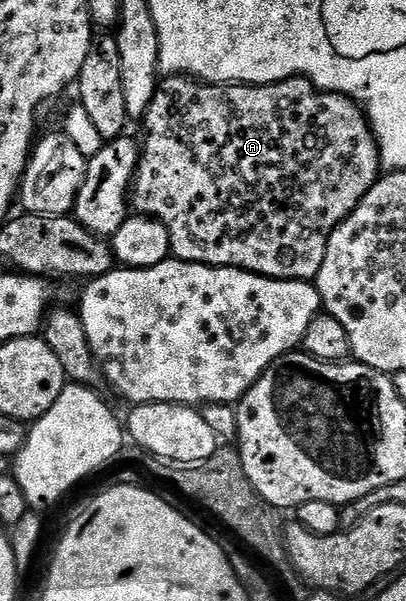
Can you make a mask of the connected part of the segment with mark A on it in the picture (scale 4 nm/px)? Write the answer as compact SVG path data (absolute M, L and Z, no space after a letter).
M165 76L158 83L151 106L145 111L144 124L145 144L143 140L143 151L131 185L132 211L163 222L169 235L170 253L176 259L208 264L211 268L241 268L244 272L254 272L256 276L268 276L270 280L316 281L331 234L353 213L355 206L359 206L382 171L377 140L360 104L338 92L322 92L303 76L292 76L277 84L206 84L187 76Z

